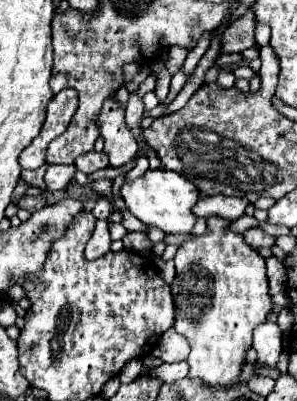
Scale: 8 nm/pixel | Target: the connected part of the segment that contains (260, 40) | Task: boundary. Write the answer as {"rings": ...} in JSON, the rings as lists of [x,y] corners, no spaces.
{"rings":[[[257,24],[255,26],[255,42],[257,42],[257,46],[269,44],[269,36],[271,36],[271,28],[267,24]]]}

